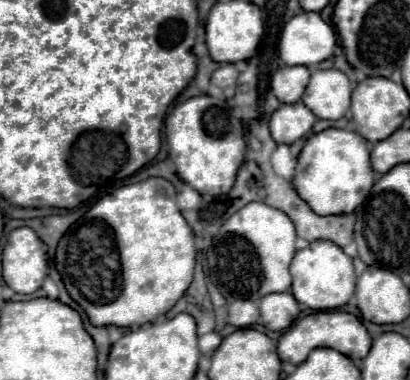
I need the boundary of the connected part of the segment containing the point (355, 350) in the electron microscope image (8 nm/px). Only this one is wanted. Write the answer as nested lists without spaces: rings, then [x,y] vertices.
[[[316,312],[316,314],[308,314],[302,320],[298,320],[290,330],[286,330],[280,340],[278,340],[278,356],[282,362],[290,362],[290,364],[300,364],[308,358],[310,350],[314,348],[334,348],[340,354],[358,360],[358,358],[366,358],[372,340],[368,336],[368,330],[364,328],[364,324],[348,312]]]

